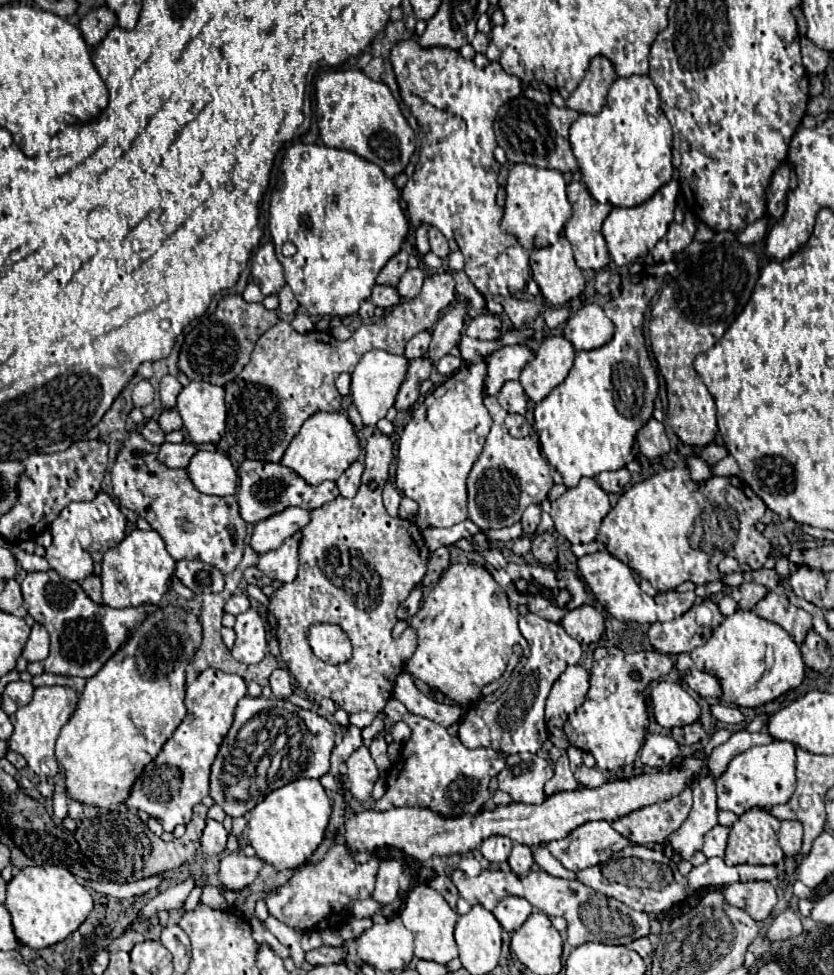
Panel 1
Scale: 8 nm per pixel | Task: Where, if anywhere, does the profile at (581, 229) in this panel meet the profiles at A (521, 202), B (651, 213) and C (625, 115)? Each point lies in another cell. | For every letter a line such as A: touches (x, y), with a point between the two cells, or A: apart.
A: touches (570, 204)
B: touches (604, 237)
C: touches (595, 198)

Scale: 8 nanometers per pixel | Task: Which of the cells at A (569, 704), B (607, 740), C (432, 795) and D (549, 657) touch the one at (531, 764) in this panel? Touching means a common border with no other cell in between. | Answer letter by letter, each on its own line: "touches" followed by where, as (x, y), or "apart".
A: apart
B: apart
C: touches (504, 766)
D: touches (523, 752)

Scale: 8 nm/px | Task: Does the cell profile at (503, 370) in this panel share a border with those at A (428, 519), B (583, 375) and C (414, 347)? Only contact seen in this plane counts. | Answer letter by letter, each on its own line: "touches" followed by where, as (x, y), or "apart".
A: touches (484, 379)
B: apart
C: apart

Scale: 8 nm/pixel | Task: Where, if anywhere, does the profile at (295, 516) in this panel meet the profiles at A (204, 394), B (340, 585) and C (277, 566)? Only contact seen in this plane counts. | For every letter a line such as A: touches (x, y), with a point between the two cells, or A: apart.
A: apart
B: touches (308, 521)
C: touches (276, 548)

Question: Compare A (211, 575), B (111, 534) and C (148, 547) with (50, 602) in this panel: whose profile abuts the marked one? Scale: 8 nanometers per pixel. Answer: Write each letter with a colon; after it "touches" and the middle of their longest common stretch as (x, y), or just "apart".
A: apart
B: touches (63, 576)
C: touches (127, 606)

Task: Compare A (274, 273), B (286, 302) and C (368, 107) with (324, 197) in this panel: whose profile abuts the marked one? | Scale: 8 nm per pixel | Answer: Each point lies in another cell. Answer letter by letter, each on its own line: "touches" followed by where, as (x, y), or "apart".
A: touches (279, 261)
B: touches (294, 295)
C: touches (358, 156)

